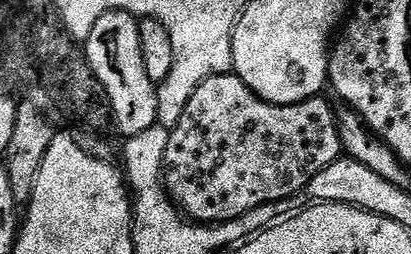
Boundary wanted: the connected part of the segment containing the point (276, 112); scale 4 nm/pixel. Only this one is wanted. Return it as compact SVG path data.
M234 72L214 76L190 96L182 120L171 127L162 171L168 197L196 224L233 222L251 210L293 198L318 172L340 161L336 116L324 96L279 106L263 102Z

